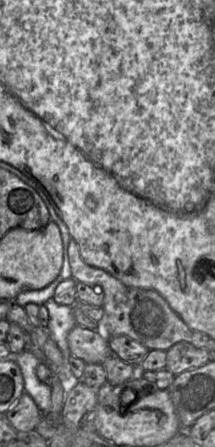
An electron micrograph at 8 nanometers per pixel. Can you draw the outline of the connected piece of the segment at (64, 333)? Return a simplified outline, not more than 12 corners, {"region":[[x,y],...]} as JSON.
{"region":[[53,299],[45,306],[46,328],[64,358],[71,354],[67,337],[77,325],[72,308]]}

